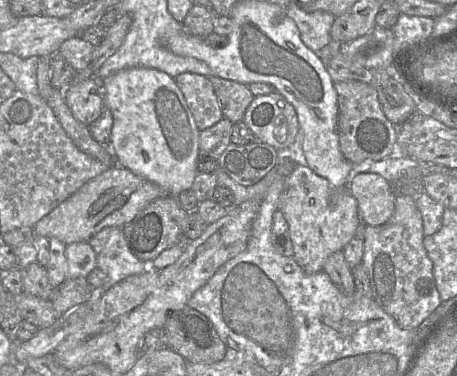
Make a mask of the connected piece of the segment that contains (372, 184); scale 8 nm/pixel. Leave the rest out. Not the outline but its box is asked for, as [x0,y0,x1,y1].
[348,173,395,226]

